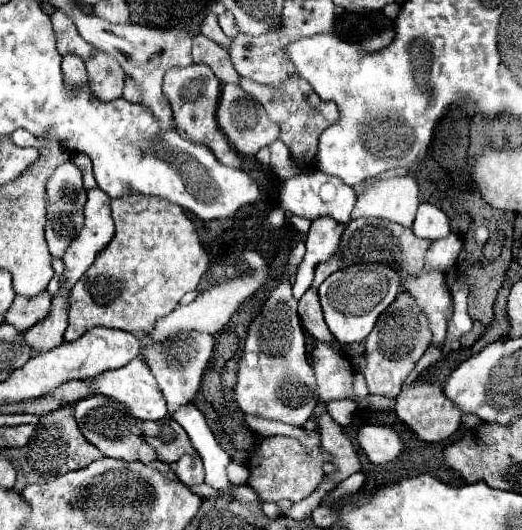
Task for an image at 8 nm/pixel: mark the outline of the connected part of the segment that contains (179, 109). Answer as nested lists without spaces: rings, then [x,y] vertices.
[[[191,64],[187,68],[173,68],[165,74],[165,84],[163,84],[163,94],[169,98],[171,108],[173,108],[173,118],[175,118],[175,126],[181,132],[183,138],[191,140],[191,142],[203,142],[207,144],[213,154],[217,156],[217,160],[225,166],[235,166],[239,168],[243,164],[243,160],[239,158],[239,154],[231,148],[227,136],[223,136],[219,124],[217,124],[217,104],[219,104],[219,96],[221,96],[221,82],[217,80],[217,76],[213,74],[213,70],[205,64]]]

